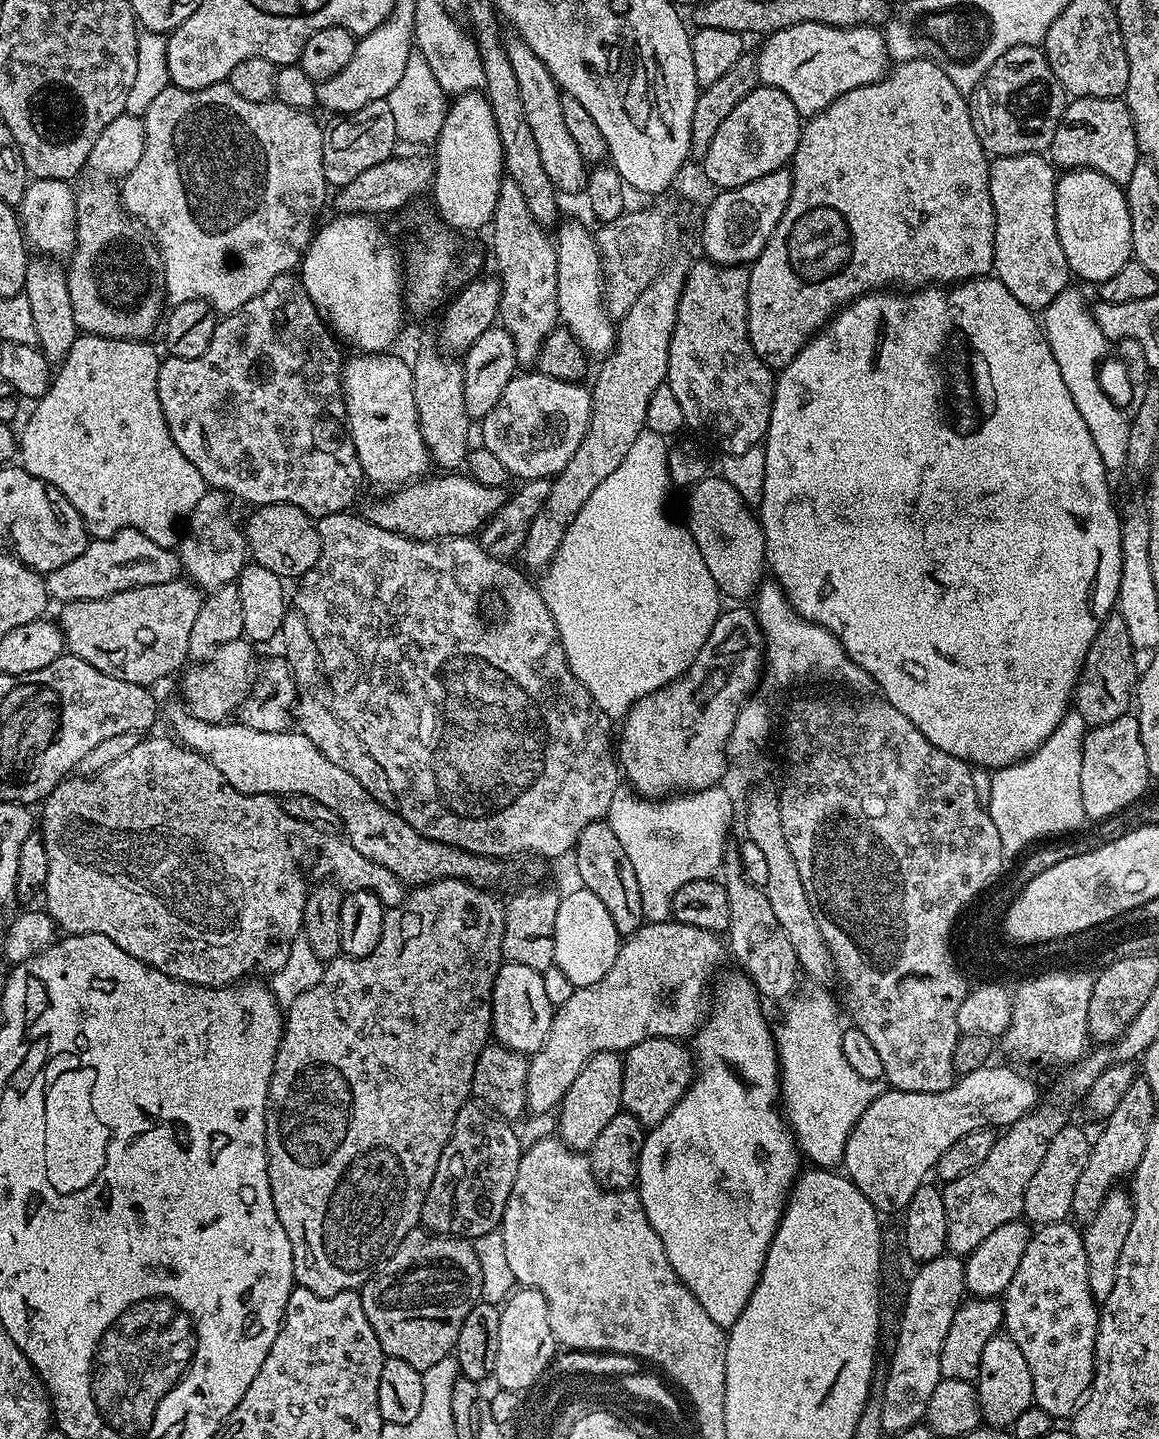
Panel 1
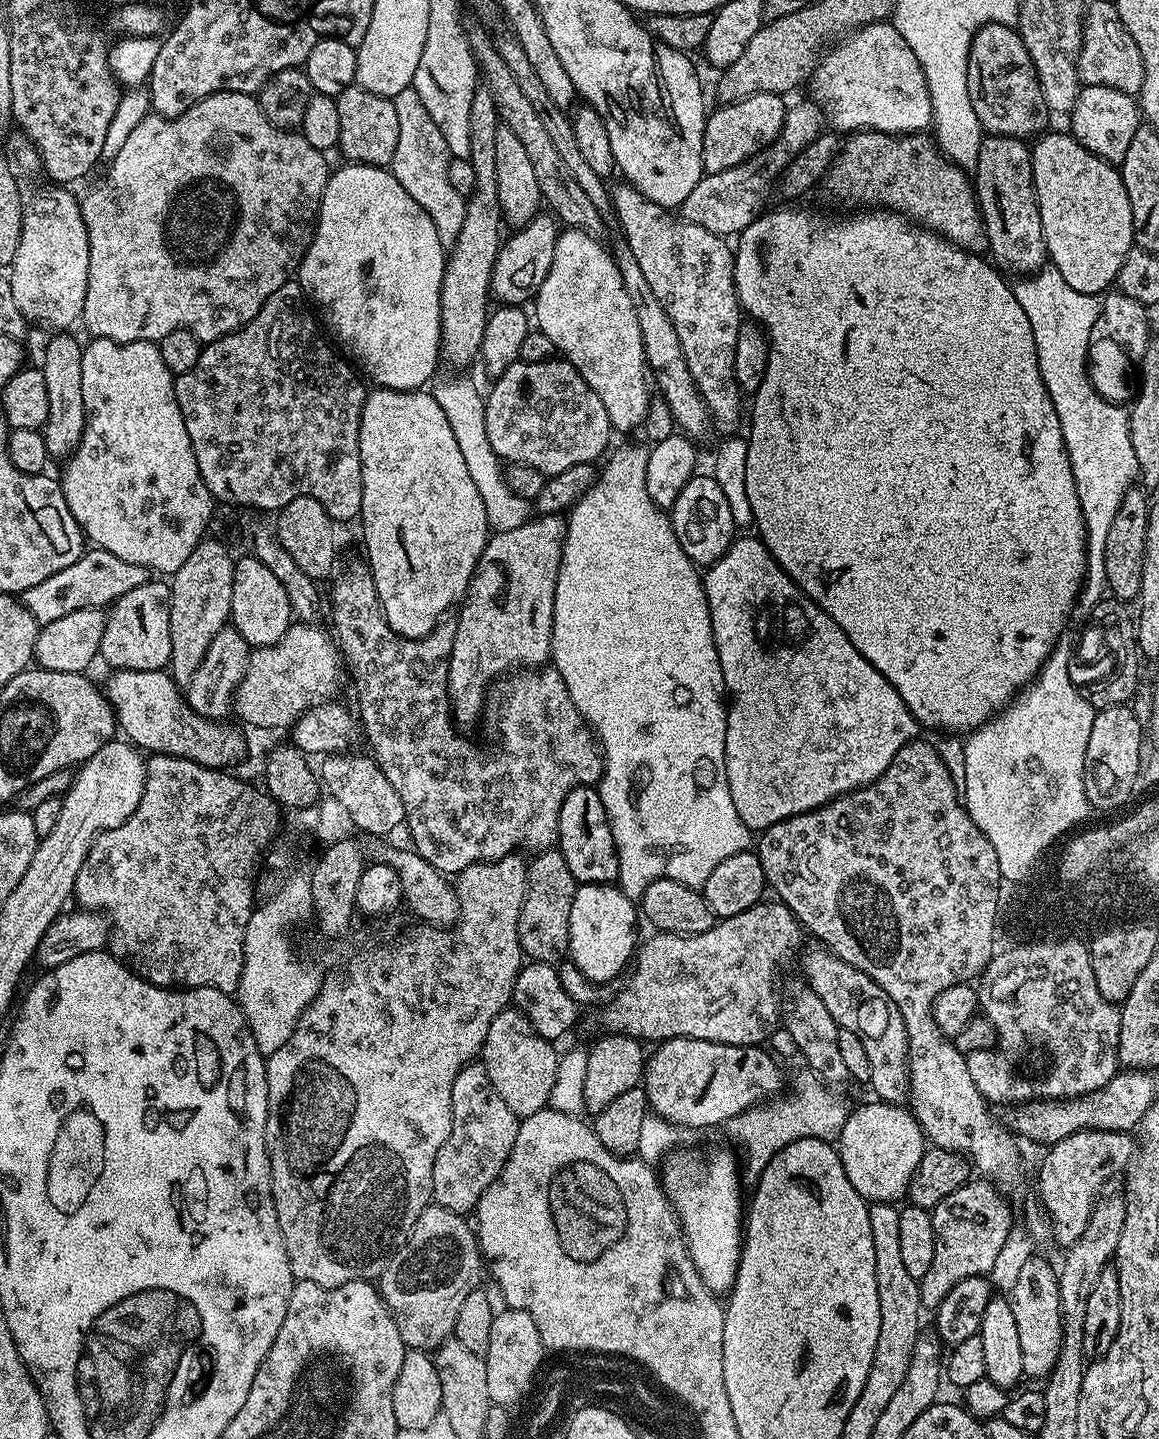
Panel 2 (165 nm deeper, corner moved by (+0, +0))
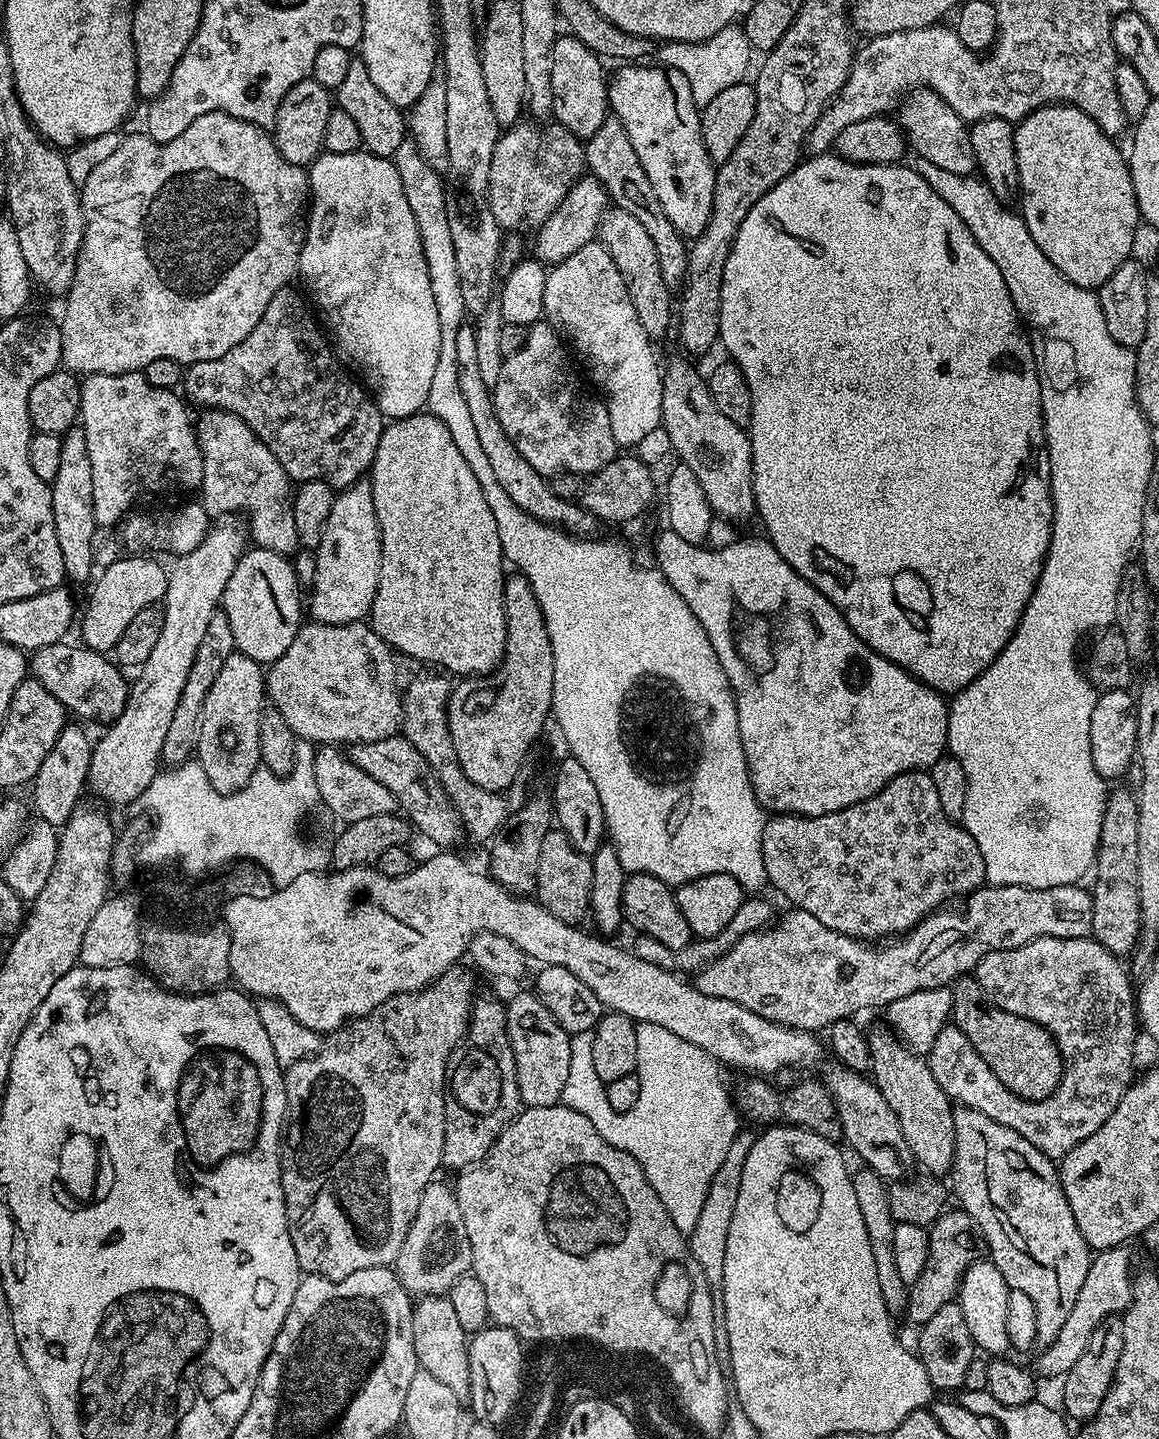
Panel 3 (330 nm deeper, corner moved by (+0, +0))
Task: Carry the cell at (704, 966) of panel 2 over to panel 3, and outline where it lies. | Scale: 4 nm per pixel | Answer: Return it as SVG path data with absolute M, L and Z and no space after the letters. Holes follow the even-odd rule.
M1074 883L1049 888L1027 888L988 884L963 897L957 912L934 911L918 921L910 931L880 943L855 940L853 936L830 930L830 926L822 926L814 914L806 914L806 910L796 908L788 910L792 912L786 913L780 925L778 920L771 930L746 934L732 949L697 971L694 983L698 990L702 990L702 994L738 1002L738 1006L746 1006L746 1010L770 1022L778 1022L803 1032L819 1033L834 1022L855 1017L855 1012L864 1012L867 1008L887 1009L889 1004L898 1002L898 998L906 998L906 994L947 988L960 977L969 975L988 952L1026 946L1026 942L1047 936L1088 936L1092 931L1092 893L1087 887L1080 887L1084 886Z

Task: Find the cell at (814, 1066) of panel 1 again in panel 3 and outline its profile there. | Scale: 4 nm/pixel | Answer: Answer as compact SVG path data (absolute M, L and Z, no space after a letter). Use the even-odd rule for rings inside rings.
M742 1130L735 1136L734 1142L730 1144L729 1153L718 1168L718 1174L711 1180L710 1190L707 1192L706 1200L703 1202L701 1217L694 1226L694 1230L688 1234L689 1248L702 1266L706 1274L707 1282L712 1288L712 1301L717 1317L722 1318L725 1314L725 1294L722 1288L723 1263L726 1256L727 1235L730 1232L730 1219L733 1218L734 1205L737 1201L738 1186L741 1184L742 1166L745 1164L746 1156L755 1140L753 1133Z

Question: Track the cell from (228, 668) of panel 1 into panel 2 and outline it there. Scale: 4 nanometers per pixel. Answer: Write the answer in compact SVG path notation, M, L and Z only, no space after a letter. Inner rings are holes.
M294 622L286 630L286 634L282 634L282 638L277 644L271 644L265 648L257 648L249 655L248 669L242 678L242 682L238 686L236 695L234 697L234 712L235 715L240 715L242 719L248 724L253 724L256 728L284 728L284 730L291 729L292 725L296 723L296 719L304 712L309 712L312 708L317 708L319 704L327 704L333 699L332 696L340 688L340 664L342 668L342 653L338 647L335 639L327 631L323 632L320 628L315 628L317 625L312 622Z

